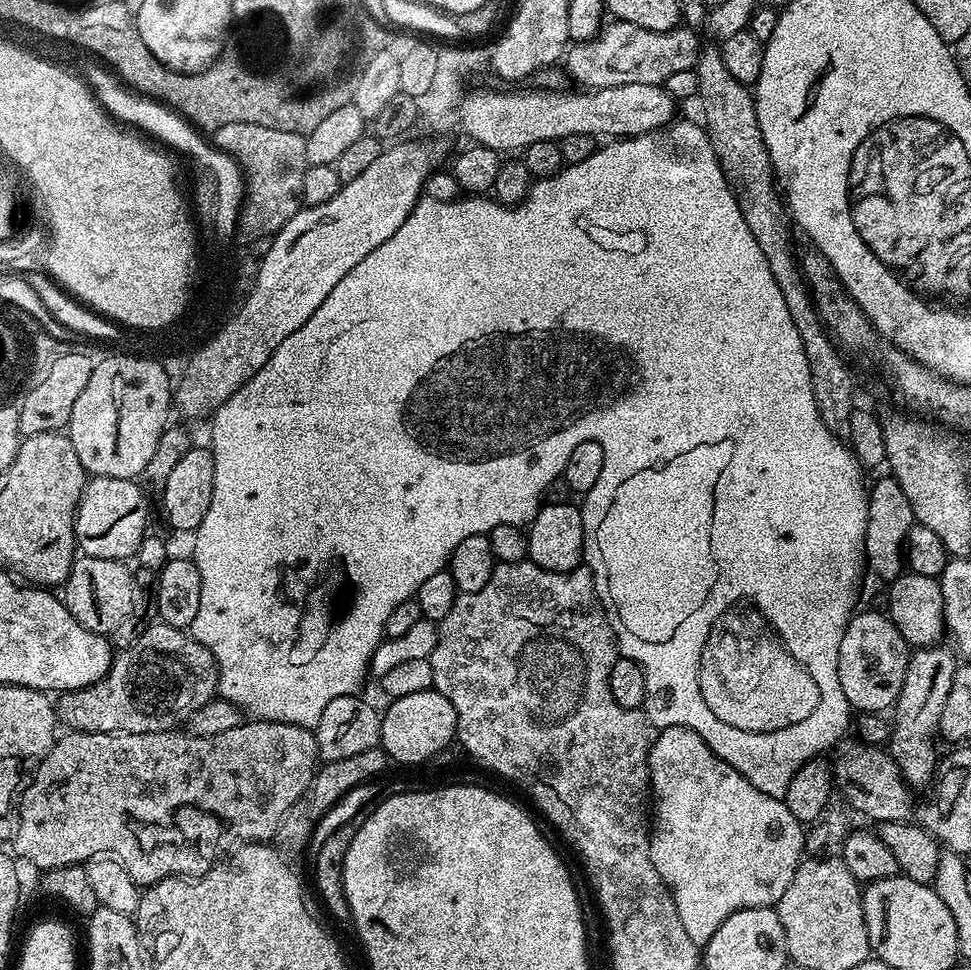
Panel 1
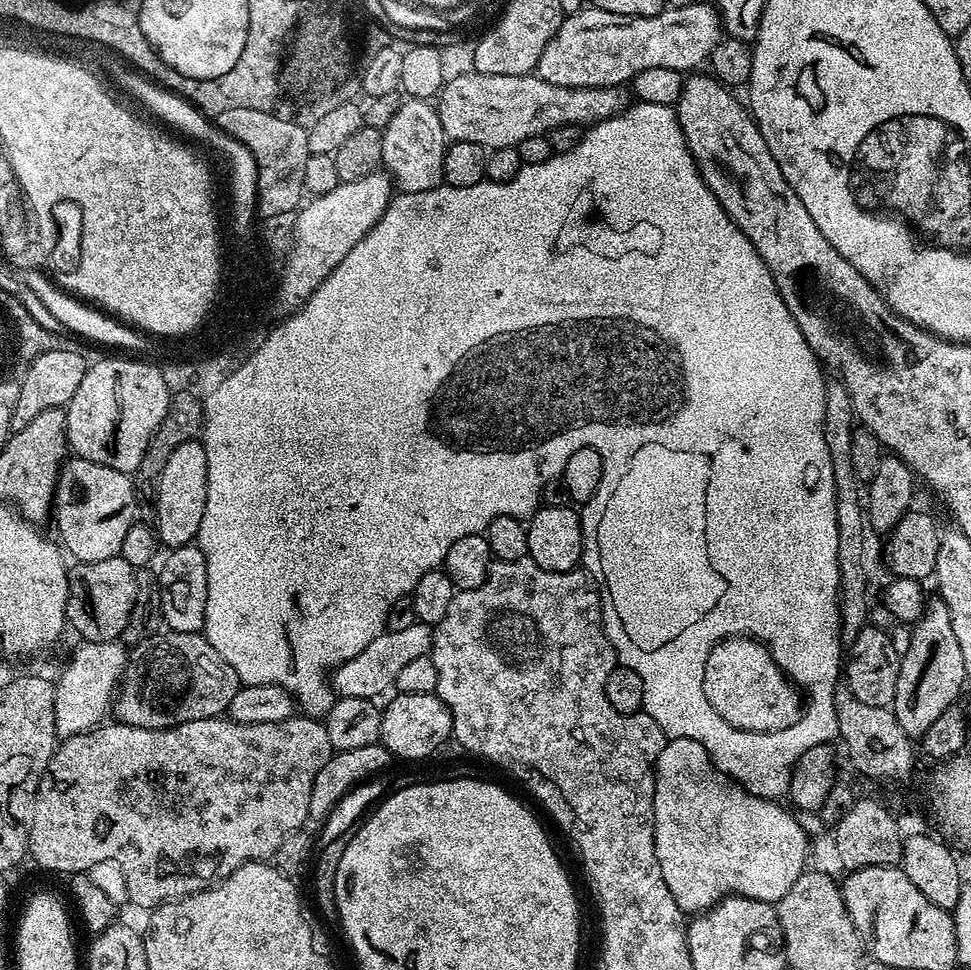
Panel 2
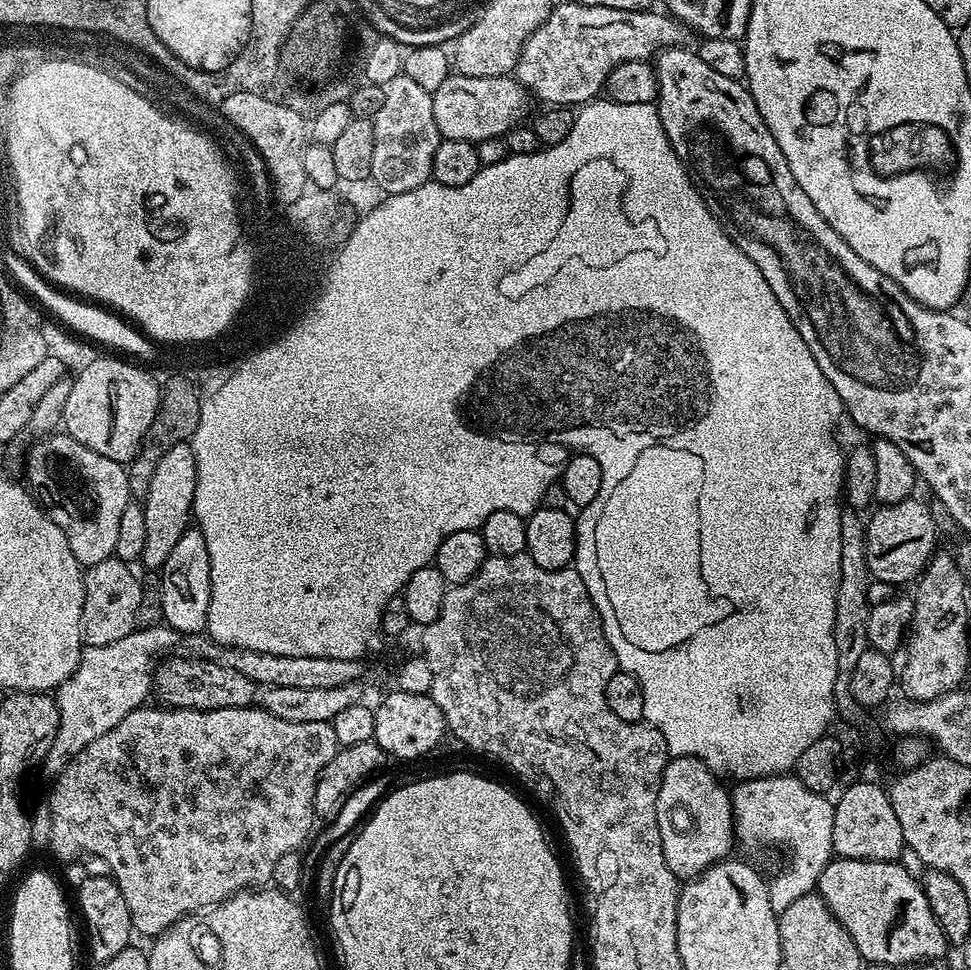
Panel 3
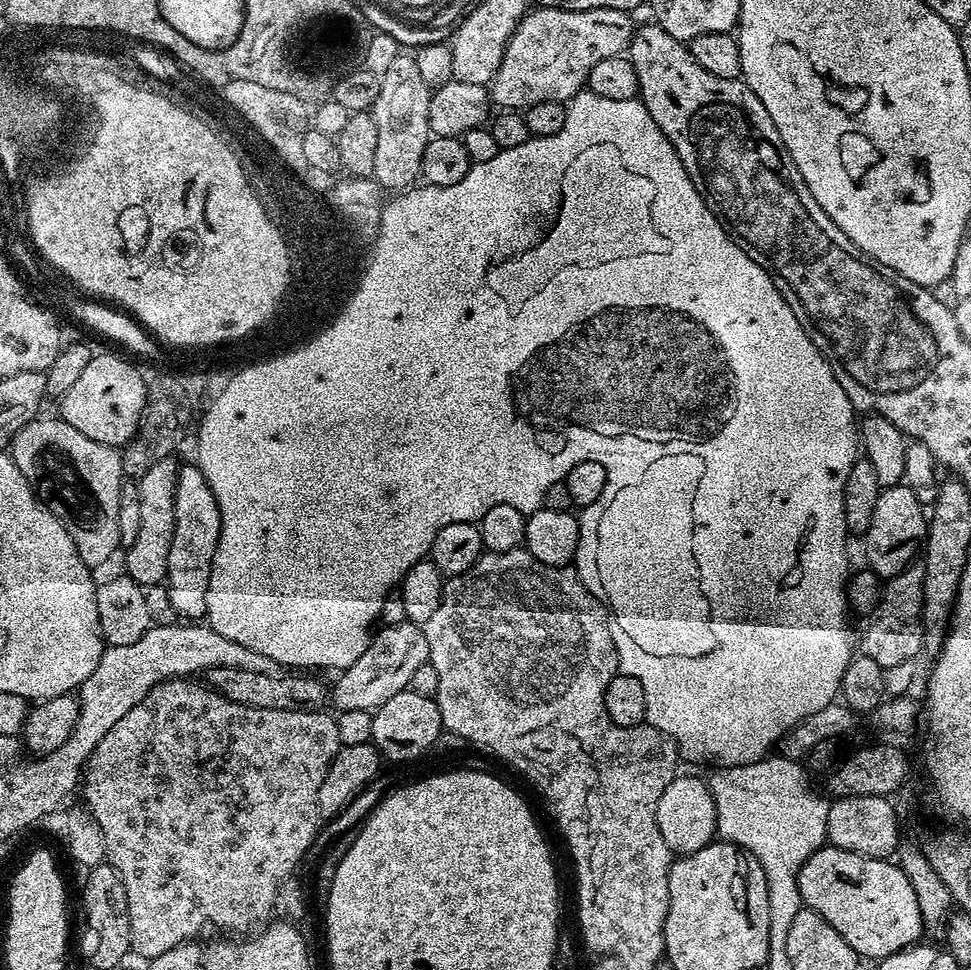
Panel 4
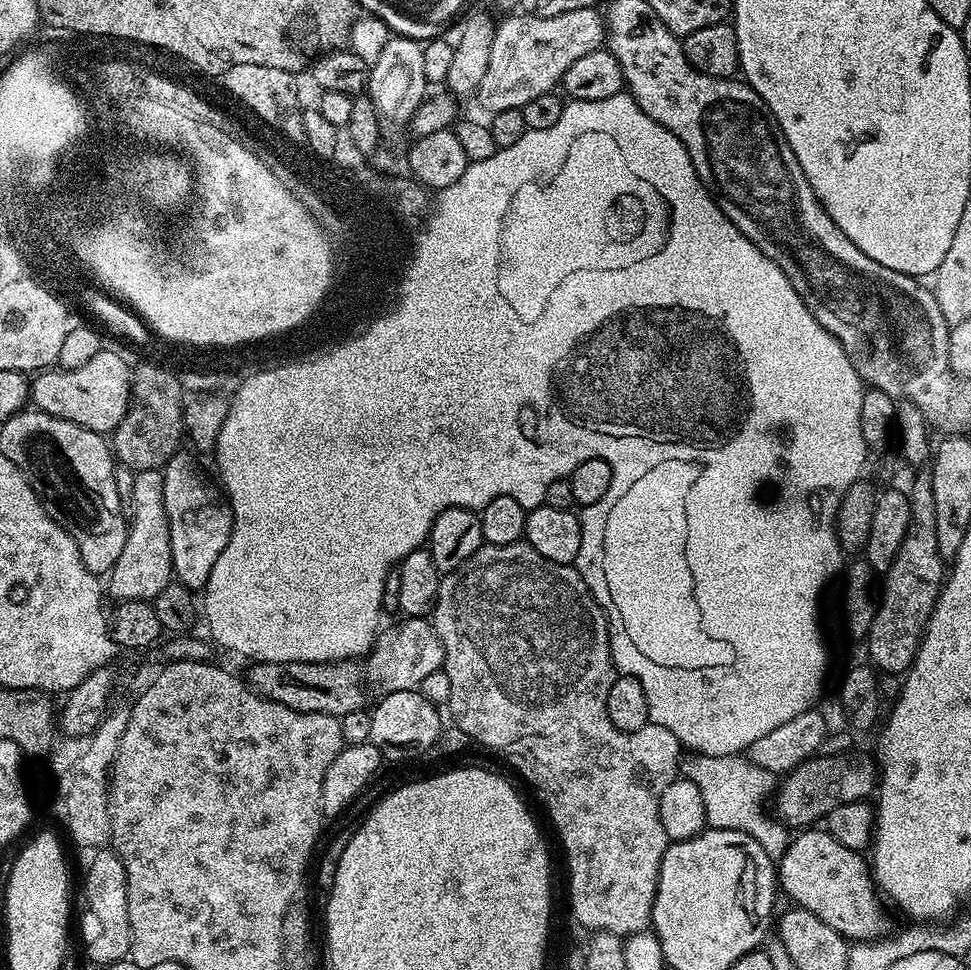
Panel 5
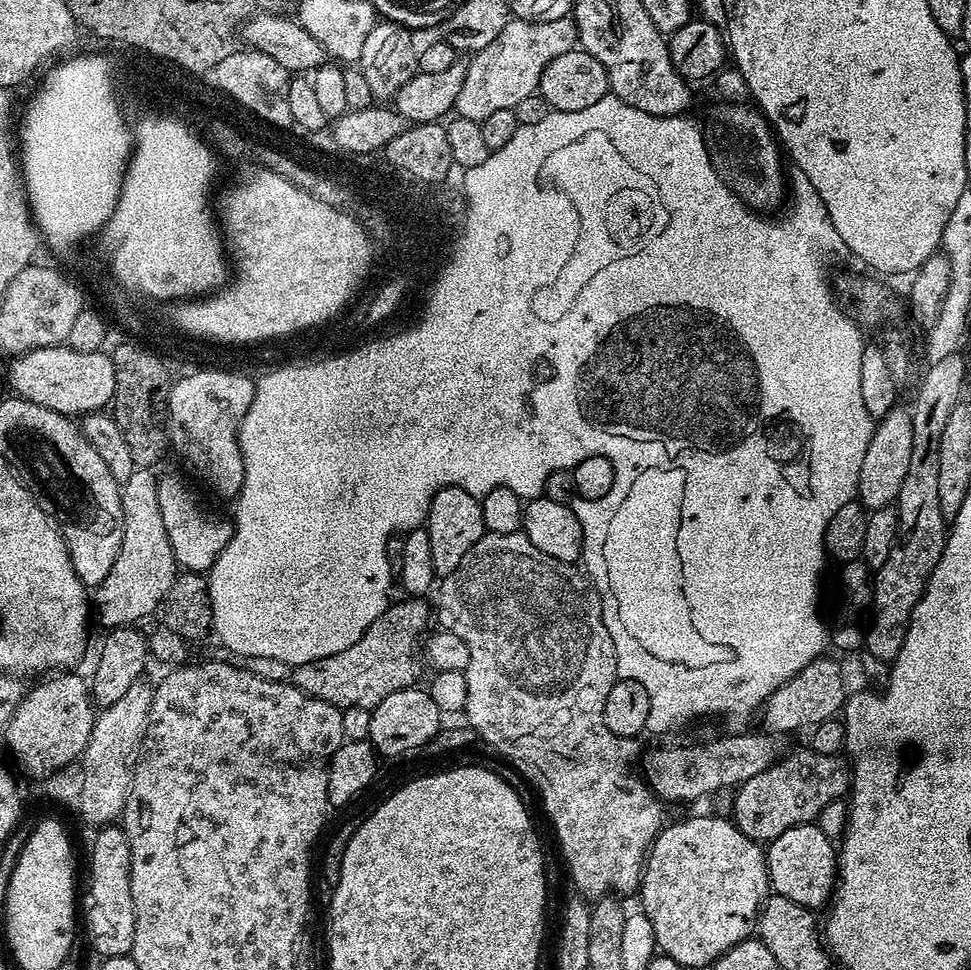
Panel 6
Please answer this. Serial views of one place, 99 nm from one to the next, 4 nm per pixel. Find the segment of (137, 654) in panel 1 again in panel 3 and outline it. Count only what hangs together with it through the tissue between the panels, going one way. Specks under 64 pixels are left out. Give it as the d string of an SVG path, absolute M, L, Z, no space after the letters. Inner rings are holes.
M172 654L167 657L168 660L164 665L161 663L154 672L154 696L157 696L161 705L169 708L189 708L190 710L226 710L227 708L247 708L255 705L258 700L258 686L250 678L246 678L242 674L238 674L238 670L230 670L230 666L222 666L218 660L206 660L195 654L183 654L184 656L176 656Z

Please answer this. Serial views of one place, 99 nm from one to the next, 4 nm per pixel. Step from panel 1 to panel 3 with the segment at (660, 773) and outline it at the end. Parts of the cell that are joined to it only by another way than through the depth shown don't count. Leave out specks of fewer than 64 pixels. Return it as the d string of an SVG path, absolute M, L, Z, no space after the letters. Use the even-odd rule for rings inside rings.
M673 756L664 768L656 813L662 854L666 854L666 866L670 866L677 881L687 882L702 875L710 865L731 853L728 851L734 844L732 798L729 789L719 783L723 784L716 773L693 756Z

